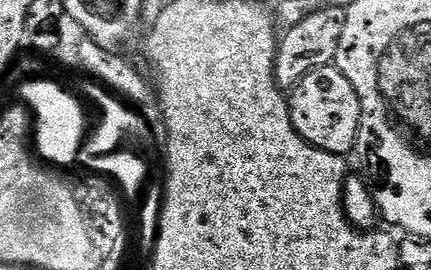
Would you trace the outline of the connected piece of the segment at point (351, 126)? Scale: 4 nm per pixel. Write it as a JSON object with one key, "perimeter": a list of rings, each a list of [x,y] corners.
{"perimeter":[[[335,65],[323,66],[306,75],[287,95],[290,120],[309,146],[331,154],[351,155],[356,148],[358,124],[360,123],[360,101],[354,84],[342,76]]]}

